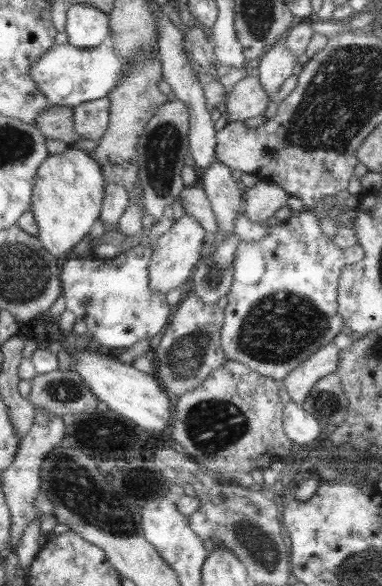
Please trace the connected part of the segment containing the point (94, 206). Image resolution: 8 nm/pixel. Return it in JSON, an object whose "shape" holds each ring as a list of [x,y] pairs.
{"shape":[[[70,144],[60,154],[48,154],[38,167],[31,196],[31,212],[38,225],[38,238],[44,248],[58,260],[71,257],[74,245],[80,243],[100,218],[105,185],[98,161],[90,152],[74,144]]]}

